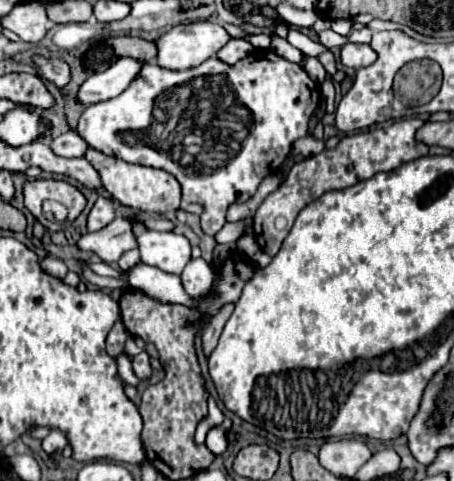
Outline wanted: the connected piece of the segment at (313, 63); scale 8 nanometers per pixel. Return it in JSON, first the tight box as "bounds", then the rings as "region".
{"bounds":[304,57,327,84],"region":[[[316,57],[308,58],[304,69],[315,82],[319,84],[324,82],[327,72]]]}

